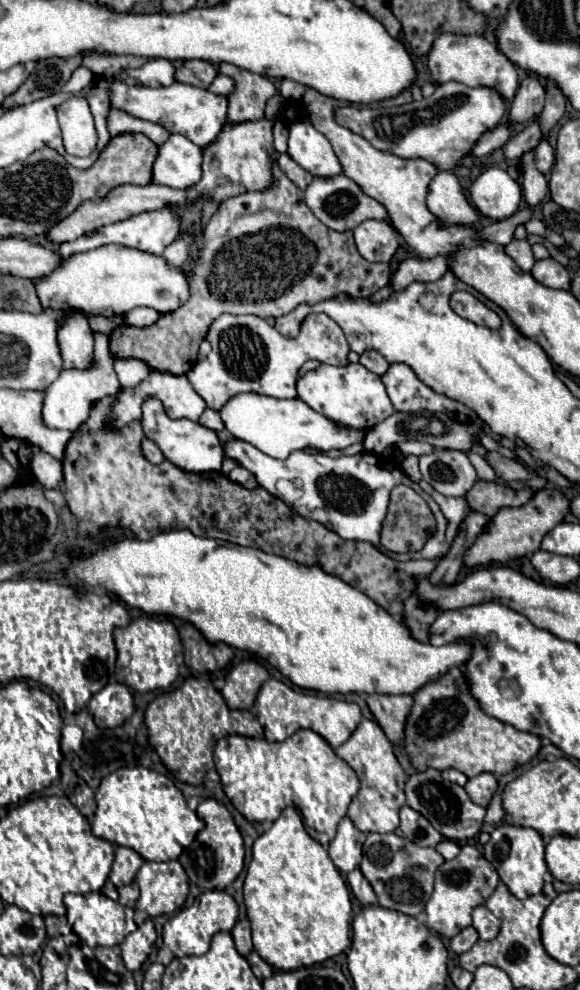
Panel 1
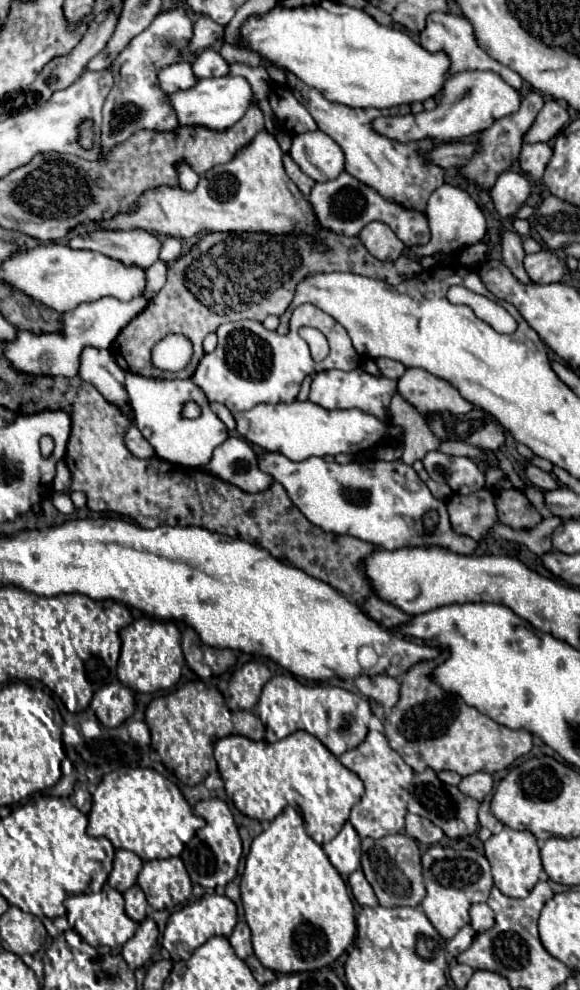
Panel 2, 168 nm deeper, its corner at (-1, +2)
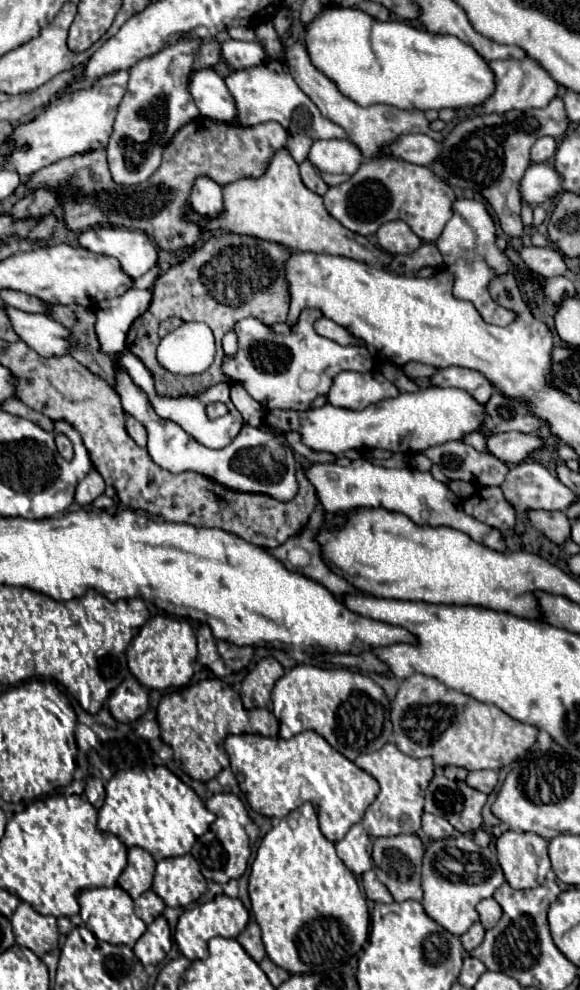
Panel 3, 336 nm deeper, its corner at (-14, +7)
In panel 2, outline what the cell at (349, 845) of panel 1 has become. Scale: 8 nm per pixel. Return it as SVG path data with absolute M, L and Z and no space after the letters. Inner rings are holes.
M349 822L343 826L343 830L331 842L323 844L323 850L343 878L347 878L351 872L355 872L359 868L361 838Z

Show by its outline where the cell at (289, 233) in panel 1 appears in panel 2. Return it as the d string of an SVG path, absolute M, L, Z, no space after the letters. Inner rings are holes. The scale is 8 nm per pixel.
M321 230L315 240L321 240L329 250L327 252L313 252L311 236L269 236L269 234L249 234L249 232L209 232L201 238L201 244L195 244L189 250L189 256L181 256L179 260L169 264L167 282L157 296L153 296L147 308L137 314L123 332L113 342L113 356L117 364L133 374L141 374L145 378L191 378L199 360L203 358L201 342L207 332L215 332L221 324L233 320L257 320L263 322L269 314L281 316L293 294L299 280L313 272L353 272L367 278L379 278L387 284L401 284L403 280L415 278L423 272L421 262L413 260L411 256L399 256L395 262L381 262L373 258L357 236L347 238L339 236L331 230ZM381 268L381 270L379 270ZM195 276L209 276L209 308L201 304L201 290L191 290L187 286L187 278ZM199 292L199 294L193 294ZM223 310L223 314L213 312ZM177 332L185 334L193 342L193 362L181 372L161 372L151 366L151 346L159 342L163 336ZM123 344L123 350L121 350Z

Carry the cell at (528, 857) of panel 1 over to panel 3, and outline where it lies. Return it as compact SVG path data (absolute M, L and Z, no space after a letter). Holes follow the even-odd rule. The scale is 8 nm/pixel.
M506 831L496 839L498 863L514 889L540 887L550 871L548 841L536 833Z

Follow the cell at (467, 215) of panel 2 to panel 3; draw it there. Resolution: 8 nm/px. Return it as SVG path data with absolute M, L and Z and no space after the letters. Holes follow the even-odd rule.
M456 199L452 205L452 219L448 221L448 225L444 227L442 235L438 237L436 245L444 257L444 263L448 265L448 269L454 273L456 281L454 281L454 295L458 299L466 299L472 301L474 307L480 311L480 315L484 317L484 321L494 323L494 325L510 325L516 319L516 313L498 305L496 301L492 301L490 293L488 293L488 281L504 271L512 271L512 263L508 261L508 257L504 255L504 251L500 251L494 243L496 239L496 227L494 227L494 219L490 217L490 213L486 211L484 203L474 201L474 199Z

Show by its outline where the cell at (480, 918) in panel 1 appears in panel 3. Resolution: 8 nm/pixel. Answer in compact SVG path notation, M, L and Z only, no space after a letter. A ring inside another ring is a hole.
M492 897L480 901L476 905L476 911L480 913L480 921L482 921L482 925L486 929L492 929L500 921L500 917L502 917L502 909L500 909L500 905Z

